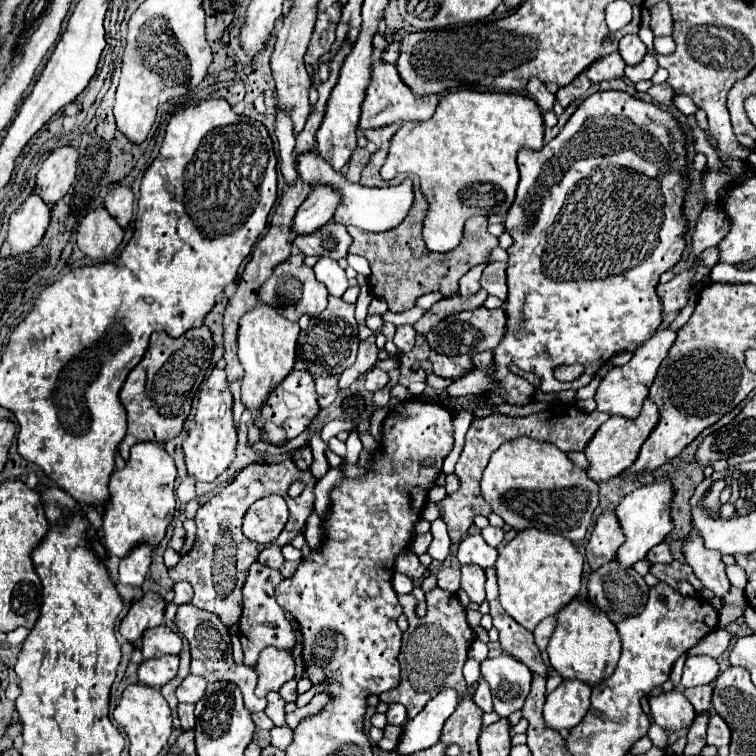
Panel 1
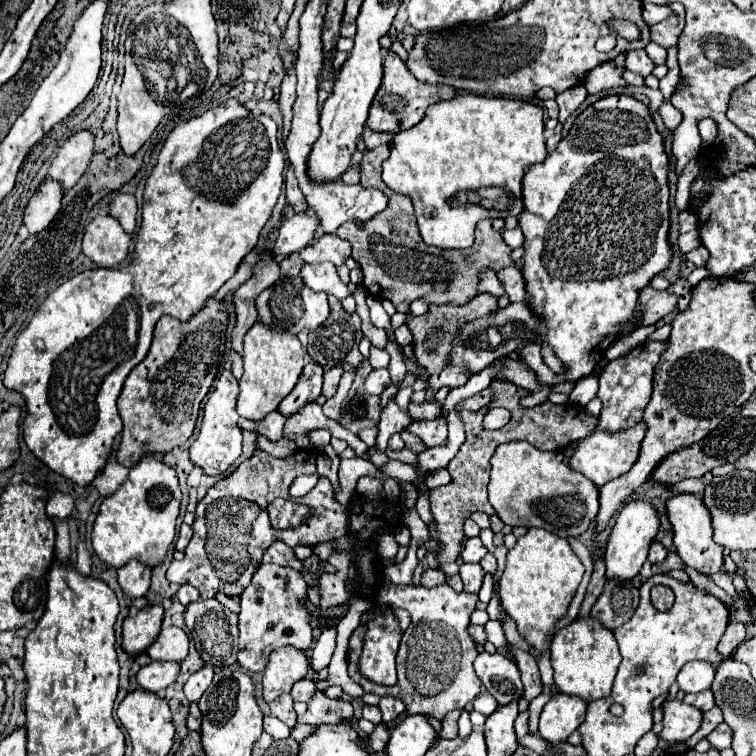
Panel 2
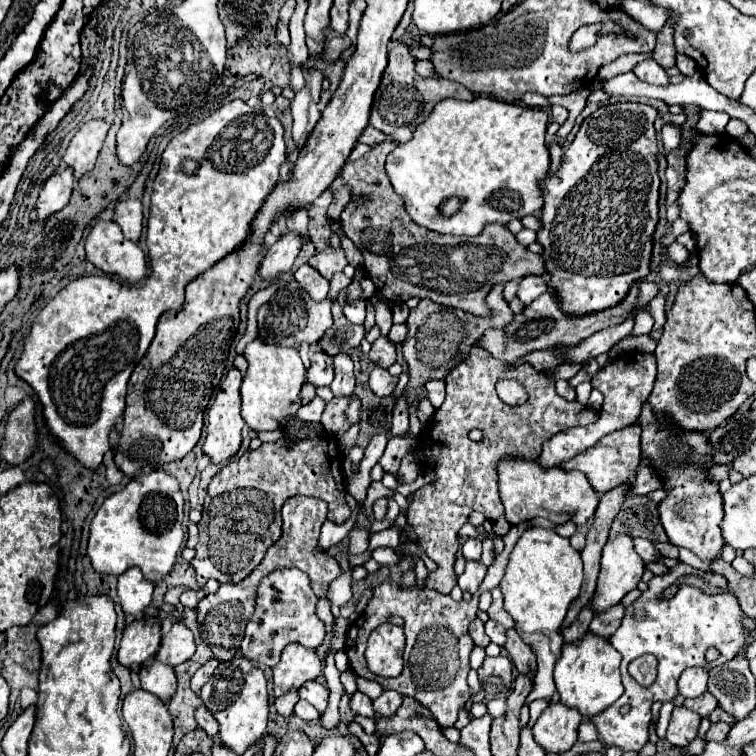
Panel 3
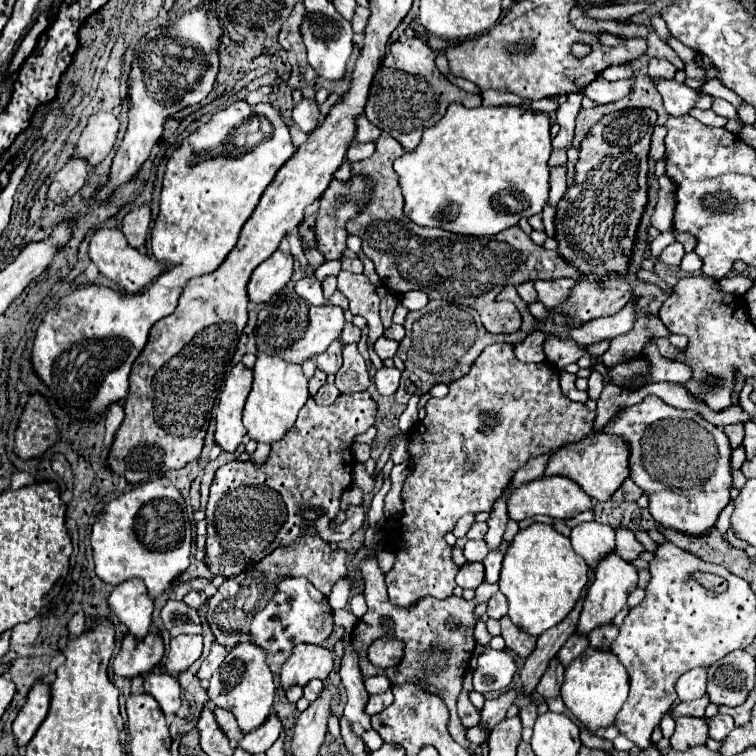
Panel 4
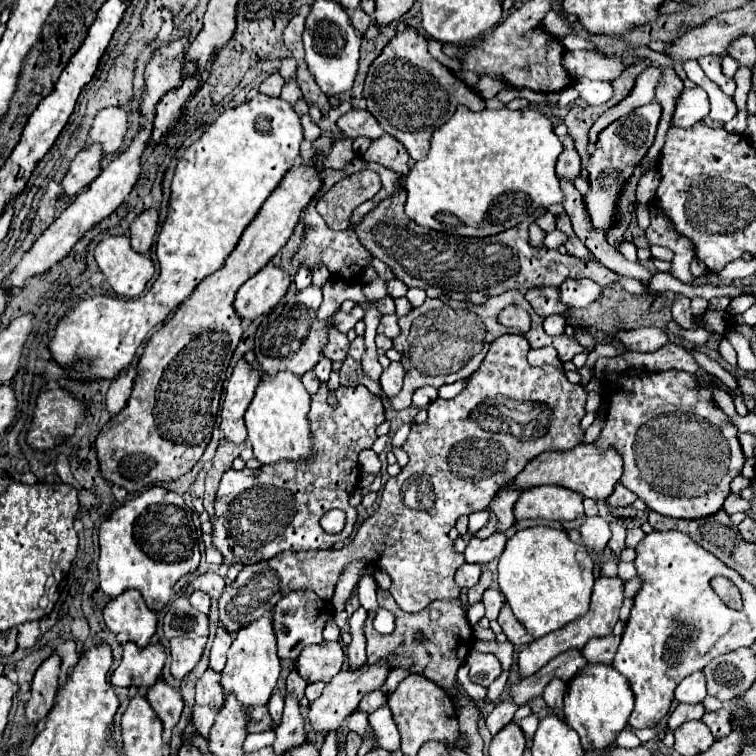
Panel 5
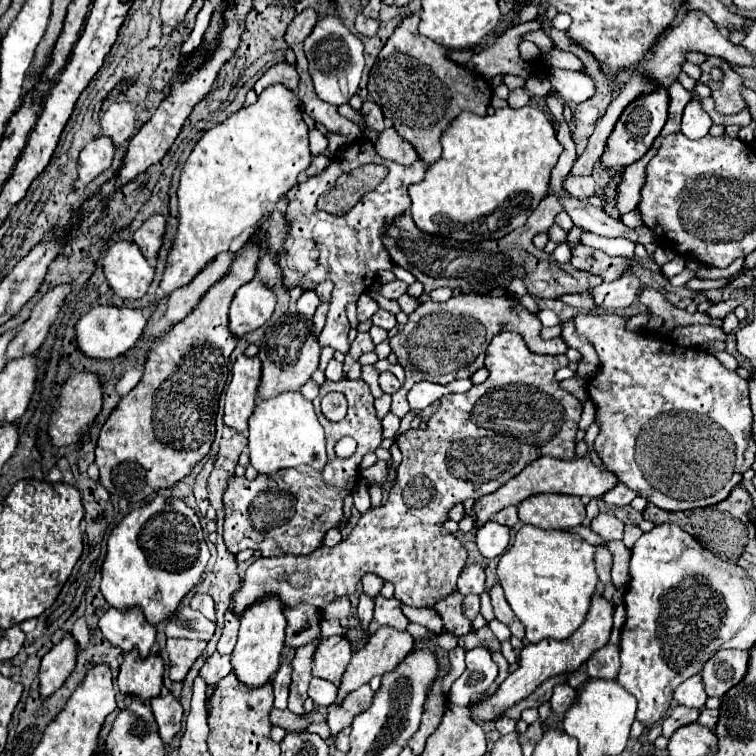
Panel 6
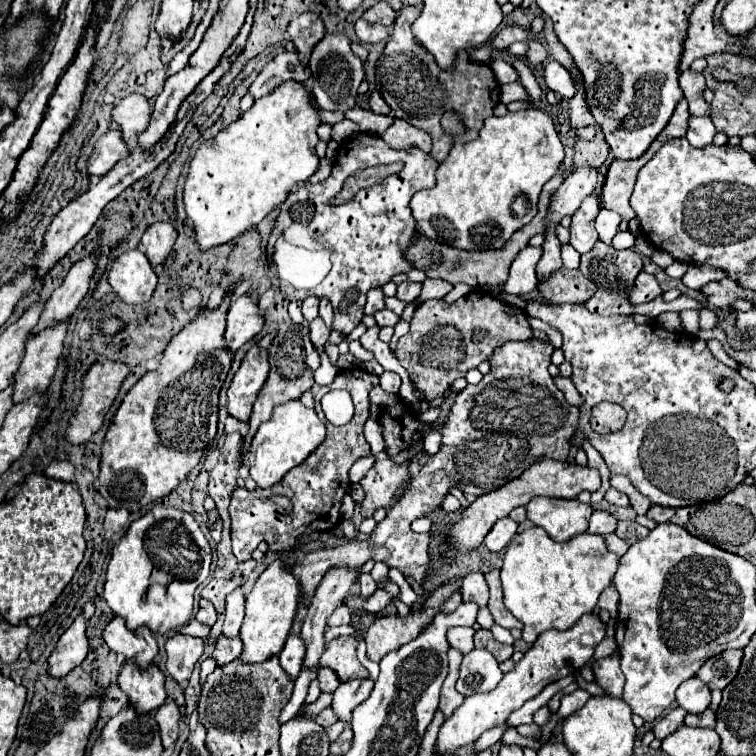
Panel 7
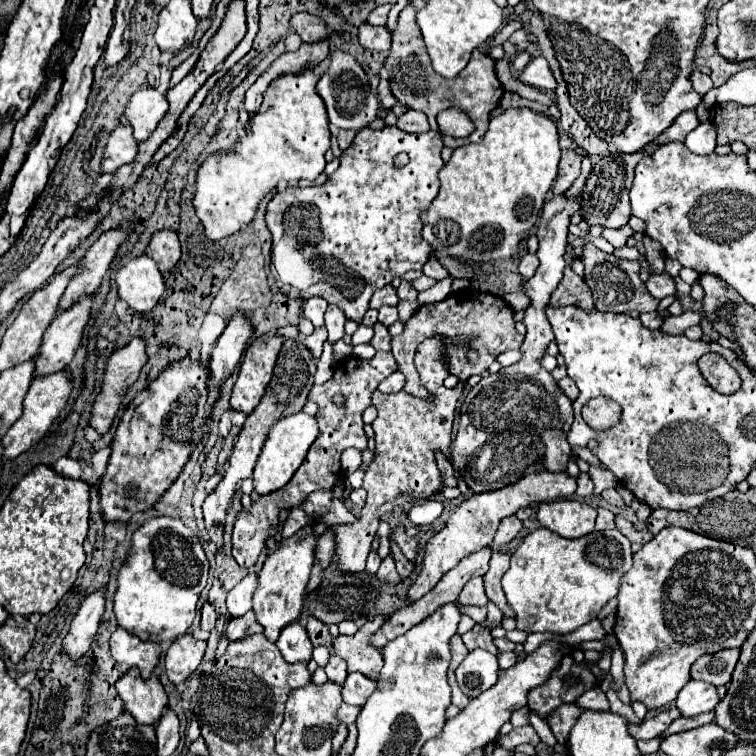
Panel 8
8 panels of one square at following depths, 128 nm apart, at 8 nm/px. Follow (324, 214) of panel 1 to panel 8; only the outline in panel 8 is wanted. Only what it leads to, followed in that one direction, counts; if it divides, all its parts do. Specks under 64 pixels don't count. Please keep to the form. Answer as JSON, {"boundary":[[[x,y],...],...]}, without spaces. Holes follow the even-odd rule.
{"boundary":[[[232,316],[226,330],[218,338],[212,356],[210,356],[210,374],[208,374],[208,408],[214,406],[214,402],[220,396],[222,384],[232,376],[232,370],[238,366],[246,342],[252,336],[252,326],[244,316]]]}

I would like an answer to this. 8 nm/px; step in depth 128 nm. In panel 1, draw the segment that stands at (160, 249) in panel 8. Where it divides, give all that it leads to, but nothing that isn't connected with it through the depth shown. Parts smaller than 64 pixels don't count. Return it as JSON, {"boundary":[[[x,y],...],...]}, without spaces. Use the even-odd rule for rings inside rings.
{"boundary":[[[126,186],[114,188],[104,198],[104,206],[116,218],[116,222],[122,228],[128,228],[128,224],[132,220],[132,212],[134,212],[134,196],[132,196],[132,190],[130,188],[126,188]]]}

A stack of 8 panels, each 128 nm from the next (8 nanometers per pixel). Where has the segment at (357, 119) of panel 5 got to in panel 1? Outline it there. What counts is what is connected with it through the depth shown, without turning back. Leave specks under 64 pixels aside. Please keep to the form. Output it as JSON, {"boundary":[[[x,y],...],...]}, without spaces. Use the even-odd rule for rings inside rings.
{"boundary":[[[392,124],[392,126],[384,126],[384,128],[376,128],[376,130],[364,130],[364,136],[376,146],[376,148],[382,148],[390,142],[390,138],[394,136],[394,132],[398,130],[398,124]]]}

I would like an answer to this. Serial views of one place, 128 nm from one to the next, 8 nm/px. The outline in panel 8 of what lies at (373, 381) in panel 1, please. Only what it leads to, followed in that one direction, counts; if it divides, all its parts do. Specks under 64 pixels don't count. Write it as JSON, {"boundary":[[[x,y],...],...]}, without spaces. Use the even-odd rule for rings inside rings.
{"boundary":[[[394,372],[394,374],[390,374],[386,380],[382,380],[380,382],[380,386],[378,386],[378,390],[382,392],[382,394],[392,394],[392,392],[400,392],[404,388],[404,374],[402,372]]]}

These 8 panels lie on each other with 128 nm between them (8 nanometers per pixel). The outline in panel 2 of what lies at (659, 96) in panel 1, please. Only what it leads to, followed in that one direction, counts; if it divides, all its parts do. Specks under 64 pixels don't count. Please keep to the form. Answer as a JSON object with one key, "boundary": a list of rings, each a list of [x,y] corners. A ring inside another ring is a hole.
{"boundary":[[[664,102],[664,104],[660,106],[660,116],[662,116],[662,120],[664,120],[664,124],[666,124],[668,130],[672,130],[672,120],[674,120],[674,122],[676,122],[676,120],[682,120],[680,112],[678,112],[670,102]]]}

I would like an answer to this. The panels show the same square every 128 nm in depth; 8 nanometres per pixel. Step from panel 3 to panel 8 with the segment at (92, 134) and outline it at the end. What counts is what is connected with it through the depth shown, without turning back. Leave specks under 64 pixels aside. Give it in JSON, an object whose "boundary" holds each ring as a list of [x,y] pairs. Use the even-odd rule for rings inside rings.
{"boundary":[[[150,88],[150,90],[140,90],[130,98],[124,114],[128,116],[134,128],[136,140],[142,142],[148,140],[148,136],[156,130],[166,112],[168,112],[166,94],[158,92],[156,88]]]}

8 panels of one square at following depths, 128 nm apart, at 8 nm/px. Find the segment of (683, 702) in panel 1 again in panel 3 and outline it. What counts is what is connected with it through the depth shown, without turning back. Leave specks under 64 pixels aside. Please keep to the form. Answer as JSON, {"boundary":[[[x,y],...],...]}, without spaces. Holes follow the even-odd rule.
{"boundary":[[[674,708],[672,712],[672,720],[666,732],[666,740],[672,746],[688,746],[696,736],[698,736],[698,726],[700,726],[700,716],[696,716],[696,712]]]}

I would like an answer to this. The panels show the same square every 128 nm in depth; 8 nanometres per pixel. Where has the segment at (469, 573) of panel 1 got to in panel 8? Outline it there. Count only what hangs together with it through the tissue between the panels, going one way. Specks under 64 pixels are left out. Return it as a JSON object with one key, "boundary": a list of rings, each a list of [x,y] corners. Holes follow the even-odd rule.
{"boundary":[[[472,578],[458,596],[458,604],[462,604],[462,606],[466,606],[466,604],[486,606],[486,602],[488,602],[488,598],[486,598],[486,592],[484,592],[482,578]]]}

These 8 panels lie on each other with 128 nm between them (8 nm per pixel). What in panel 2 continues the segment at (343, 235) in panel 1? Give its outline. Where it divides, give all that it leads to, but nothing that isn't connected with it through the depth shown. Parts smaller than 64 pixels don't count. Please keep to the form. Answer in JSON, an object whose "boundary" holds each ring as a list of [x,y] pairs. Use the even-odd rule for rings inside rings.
{"boundary":[[[322,234],[316,244],[300,250],[300,258],[308,264],[332,262],[336,266],[342,266],[350,258],[350,244],[336,234]]]}

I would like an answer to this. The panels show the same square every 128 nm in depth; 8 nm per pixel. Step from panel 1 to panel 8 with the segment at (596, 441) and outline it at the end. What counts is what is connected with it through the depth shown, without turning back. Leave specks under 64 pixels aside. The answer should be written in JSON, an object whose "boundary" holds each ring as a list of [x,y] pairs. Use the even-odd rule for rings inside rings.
{"boundary":[[[542,472],[542,474],[532,474],[532,476],[524,476],[522,480],[518,480],[516,484],[504,486],[500,490],[494,492],[480,492],[480,494],[472,494],[470,498],[466,498],[446,520],[444,528],[440,532],[436,532],[424,548],[424,560],[422,560],[422,570],[416,576],[416,580],[408,586],[406,592],[406,606],[414,604],[416,598],[422,598],[428,590],[432,590],[436,586],[436,582],[440,580],[440,576],[444,572],[448,572],[450,568],[454,568],[456,562],[460,562],[464,556],[492,544],[494,534],[498,530],[498,524],[502,518],[516,514],[520,508],[532,506],[532,504],[540,504],[540,502],[548,502],[548,500],[556,500],[556,498],[564,498],[576,492],[576,478],[568,476],[566,472]]]}

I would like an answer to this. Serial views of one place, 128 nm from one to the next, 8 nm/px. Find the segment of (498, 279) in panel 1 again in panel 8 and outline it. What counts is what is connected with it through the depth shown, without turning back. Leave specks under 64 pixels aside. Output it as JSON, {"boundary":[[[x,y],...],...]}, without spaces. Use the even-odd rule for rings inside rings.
{"boundary":[[[660,274],[660,276],[650,276],[648,282],[646,282],[650,294],[656,298],[656,300],[662,300],[666,296],[672,296],[676,294],[676,282],[670,274]]]}

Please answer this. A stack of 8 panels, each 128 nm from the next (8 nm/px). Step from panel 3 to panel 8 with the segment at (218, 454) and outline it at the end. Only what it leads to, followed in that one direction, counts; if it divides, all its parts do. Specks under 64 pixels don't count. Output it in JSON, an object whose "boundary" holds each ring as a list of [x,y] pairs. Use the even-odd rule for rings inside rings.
{"boundary":[[[264,334],[248,346],[238,372],[238,380],[232,388],[230,406],[234,410],[250,414],[256,408],[274,374],[274,364],[278,360],[282,344],[282,336]]]}

